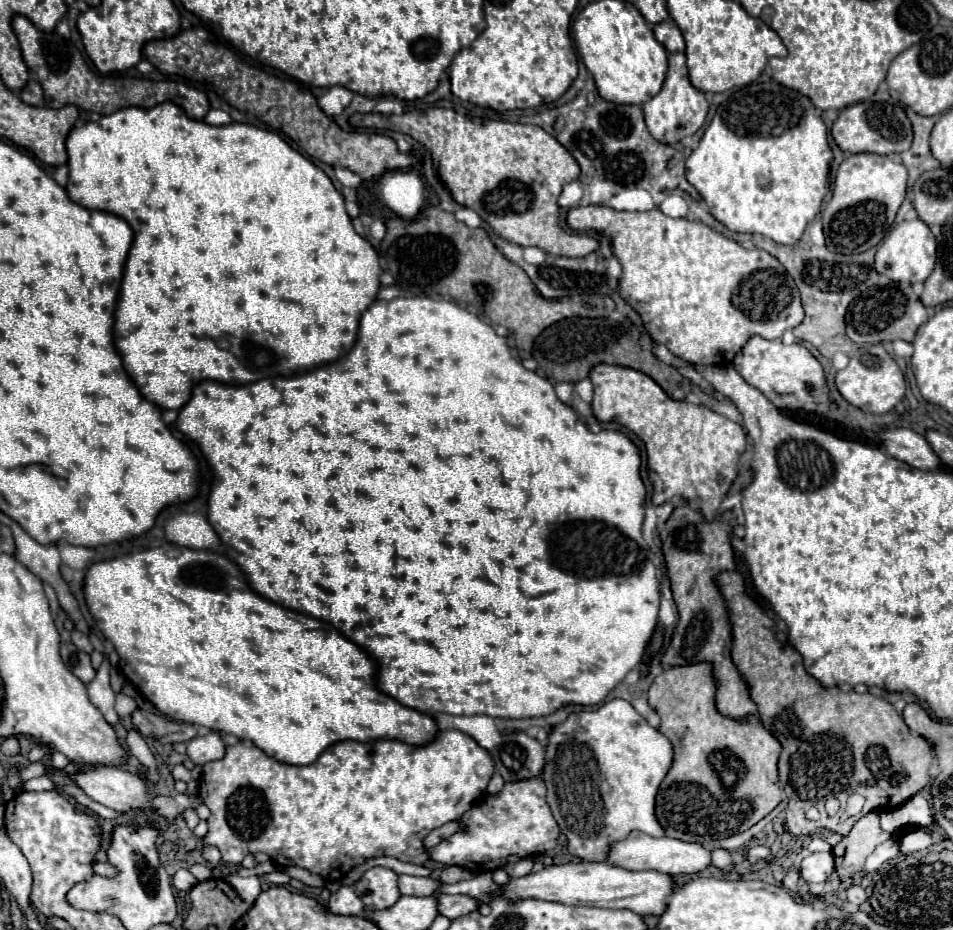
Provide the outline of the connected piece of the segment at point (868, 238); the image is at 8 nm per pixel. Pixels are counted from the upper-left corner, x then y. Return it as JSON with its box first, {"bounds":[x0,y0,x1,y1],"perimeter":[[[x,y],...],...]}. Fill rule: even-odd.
{"bounds":[822,153,906,255],"perimeter":[[[856,153],[846,157],[836,171],[832,199],[822,211],[828,249],[832,249],[834,253],[852,255],[864,253],[870,247],[878,245],[894,223],[896,211],[906,197],[906,181],[906,167],[886,155]]]}

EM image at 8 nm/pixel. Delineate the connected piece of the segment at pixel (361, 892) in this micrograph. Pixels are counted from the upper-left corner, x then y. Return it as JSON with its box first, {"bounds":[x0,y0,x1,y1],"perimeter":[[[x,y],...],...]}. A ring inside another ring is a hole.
{"bounds":[354,867,400,909],"perimeter":[[[372,867],[360,877],[354,889],[366,907],[386,909],[386,907],[392,907],[400,897],[396,879],[398,875],[392,869]]]}

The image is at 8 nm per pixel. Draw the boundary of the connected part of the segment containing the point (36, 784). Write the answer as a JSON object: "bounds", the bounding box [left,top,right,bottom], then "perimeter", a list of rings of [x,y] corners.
{"bounds":[24,775,54,791],"perimeter":[[[46,775],[44,777],[38,777],[38,779],[32,779],[24,785],[24,789],[32,789],[32,791],[46,791],[46,789],[54,789],[54,781],[48,779]]]}

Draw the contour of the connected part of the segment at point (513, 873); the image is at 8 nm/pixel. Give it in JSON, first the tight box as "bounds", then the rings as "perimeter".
{"bounds":[503,857,535,877],"perimeter":[[[526,857],[520,859],[519,861],[513,864],[507,864],[503,869],[507,872],[509,877],[521,877],[531,872],[533,865],[535,863],[534,857]]]}

